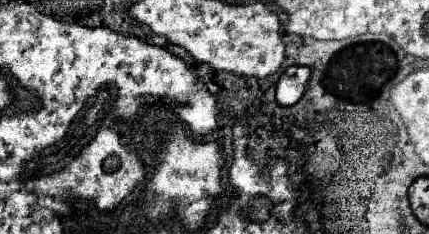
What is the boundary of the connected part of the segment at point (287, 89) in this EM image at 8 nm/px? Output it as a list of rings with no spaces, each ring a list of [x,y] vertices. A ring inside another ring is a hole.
[[[289,67],[277,83],[277,101],[285,107],[295,105],[309,87],[309,67]]]

